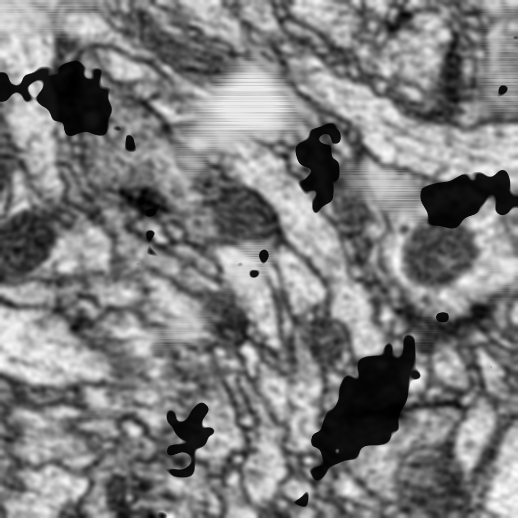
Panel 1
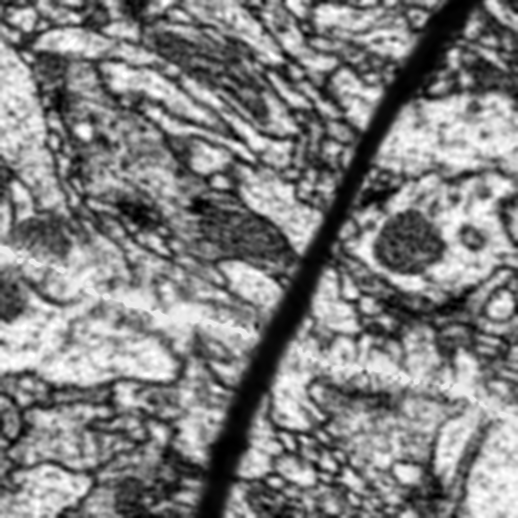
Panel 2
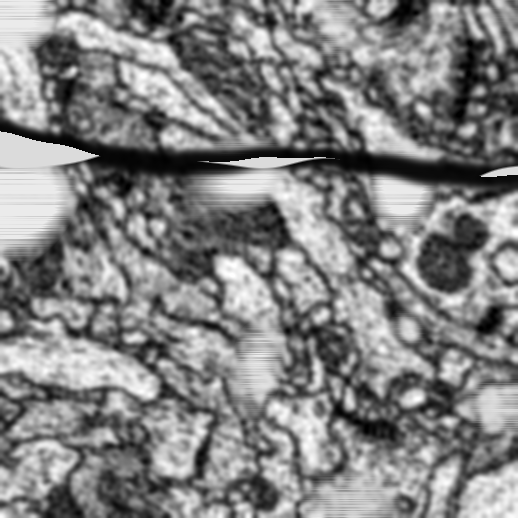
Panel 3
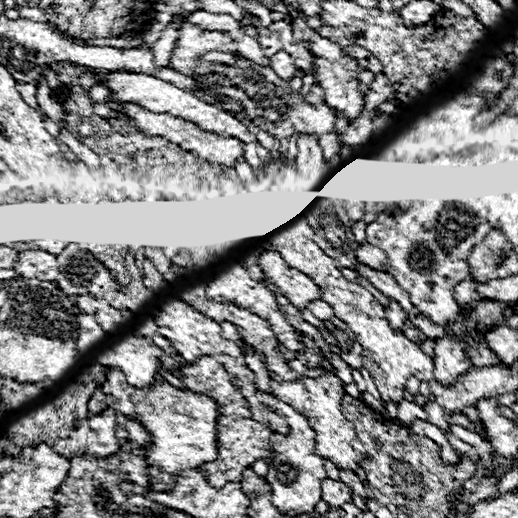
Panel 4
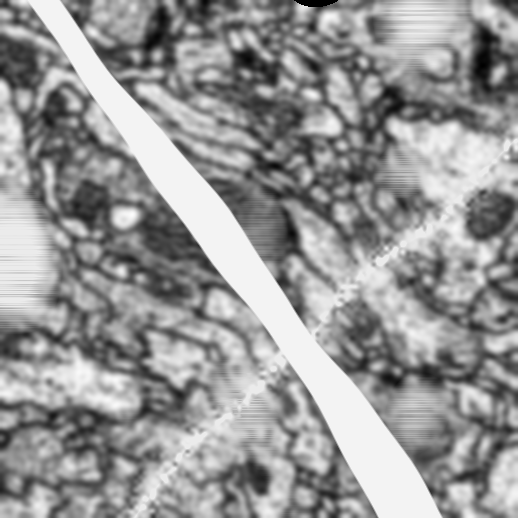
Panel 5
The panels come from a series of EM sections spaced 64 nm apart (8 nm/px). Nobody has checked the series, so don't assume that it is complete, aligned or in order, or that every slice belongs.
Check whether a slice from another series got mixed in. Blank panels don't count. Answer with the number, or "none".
none

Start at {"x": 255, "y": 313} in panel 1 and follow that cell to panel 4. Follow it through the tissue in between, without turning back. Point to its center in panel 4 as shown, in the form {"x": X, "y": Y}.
{"x": 232, "y": 283}

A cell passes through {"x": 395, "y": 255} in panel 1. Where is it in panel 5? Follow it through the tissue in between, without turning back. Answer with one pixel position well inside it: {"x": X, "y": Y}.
{"x": 467, "y": 234}

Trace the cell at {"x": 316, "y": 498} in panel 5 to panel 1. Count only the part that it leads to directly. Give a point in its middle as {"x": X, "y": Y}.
{"x": 299, "y": 489}

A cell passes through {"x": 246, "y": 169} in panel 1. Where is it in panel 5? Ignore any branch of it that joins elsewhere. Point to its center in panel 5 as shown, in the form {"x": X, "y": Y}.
{"x": 420, "y": 337}

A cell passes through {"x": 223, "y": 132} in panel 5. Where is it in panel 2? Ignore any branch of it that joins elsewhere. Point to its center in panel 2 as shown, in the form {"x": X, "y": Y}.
{"x": 115, "y": 76}

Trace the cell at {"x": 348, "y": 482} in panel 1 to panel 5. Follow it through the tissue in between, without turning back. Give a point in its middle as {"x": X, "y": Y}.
{"x": 350, "y": 503}

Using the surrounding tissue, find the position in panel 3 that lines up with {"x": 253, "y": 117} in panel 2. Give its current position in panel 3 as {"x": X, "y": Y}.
{"x": 245, "y": 112}

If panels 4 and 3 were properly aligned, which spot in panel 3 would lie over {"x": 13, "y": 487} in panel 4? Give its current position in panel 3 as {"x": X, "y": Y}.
{"x": 29, "y": 474}

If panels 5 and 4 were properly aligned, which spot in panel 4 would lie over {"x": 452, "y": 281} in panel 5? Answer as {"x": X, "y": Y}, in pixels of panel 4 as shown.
{"x": 417, "y": 301}

